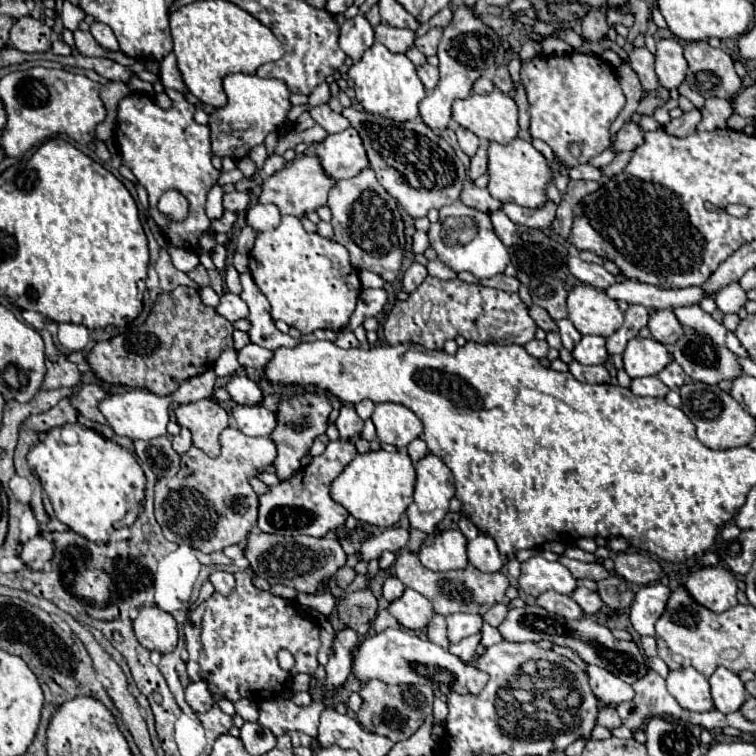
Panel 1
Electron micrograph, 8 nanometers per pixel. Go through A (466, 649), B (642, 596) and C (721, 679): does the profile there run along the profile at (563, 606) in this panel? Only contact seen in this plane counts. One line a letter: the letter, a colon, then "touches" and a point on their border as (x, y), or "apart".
A: apart
B: apart
C: apart

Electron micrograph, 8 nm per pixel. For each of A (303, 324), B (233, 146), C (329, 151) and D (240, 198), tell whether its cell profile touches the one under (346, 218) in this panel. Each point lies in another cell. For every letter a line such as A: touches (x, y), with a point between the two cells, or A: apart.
A: touches (348, 254)
B: apart
C: touches (354, 175)
D: apart

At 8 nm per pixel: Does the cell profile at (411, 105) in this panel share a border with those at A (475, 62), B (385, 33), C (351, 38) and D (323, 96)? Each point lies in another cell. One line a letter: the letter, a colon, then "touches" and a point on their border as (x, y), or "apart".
A: touches (419, 104)
B: touches (388, 49)
C: touches (363, 52)
D: apart

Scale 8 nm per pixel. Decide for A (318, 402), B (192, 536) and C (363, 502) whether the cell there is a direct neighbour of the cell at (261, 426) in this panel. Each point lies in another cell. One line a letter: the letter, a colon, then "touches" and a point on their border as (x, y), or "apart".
A: touches (276, 424)
B: touches (247, 434)
C: apart

